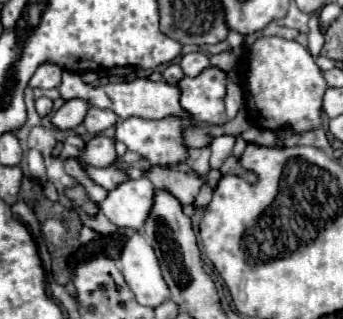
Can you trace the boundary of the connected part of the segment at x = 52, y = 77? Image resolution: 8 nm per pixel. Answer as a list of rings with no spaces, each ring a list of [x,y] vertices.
[[[43,63],[35,75],[29,81],[29,87],[41,87],[41,89],[51,89],[51,87],[59,87],[61,85],[61,77],[63,77],[63,69],[59,69],[57,65],[51,63]]]

